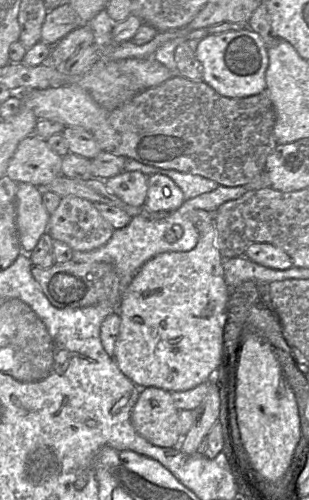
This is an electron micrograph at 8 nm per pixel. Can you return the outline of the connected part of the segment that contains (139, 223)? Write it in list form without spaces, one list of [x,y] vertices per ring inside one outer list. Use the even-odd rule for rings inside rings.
[[[220,185],[214,191],[201,194],[193,199],[185,200],[181,207],[167,217],[153,219],[143,215],[131,218],[130,223],[121,229],[115,229],[109,241],[103,246],[91,251],[73,251],[71,261],[75,263],[105,262],[112,264],[120,279],[121,289],[126,289],[138,270],[151,258],[164,252],[190,251],[197,245],[200,233],[191,222],[189,215],[194,209],[216,212],[227,201],[242,197],[247,192],[247,186],[227,187]],[[174,225],[183,229],[183,235],[173,242],[166,240],[166,232]]]

